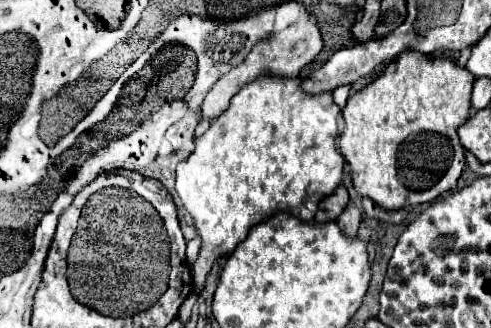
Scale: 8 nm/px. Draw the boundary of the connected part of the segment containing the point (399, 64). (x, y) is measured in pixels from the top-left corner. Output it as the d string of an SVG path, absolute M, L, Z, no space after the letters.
M407 50L399 54L371 84L349 96L347 106L343 108L345 128L339 138L339 148L355 174L355 190L361 196L369 196L385 210L433 202L443 192L453 190L465 168L465 148L459 142L457 128L469 118L473 82L475 78L449 58L431 58Z

